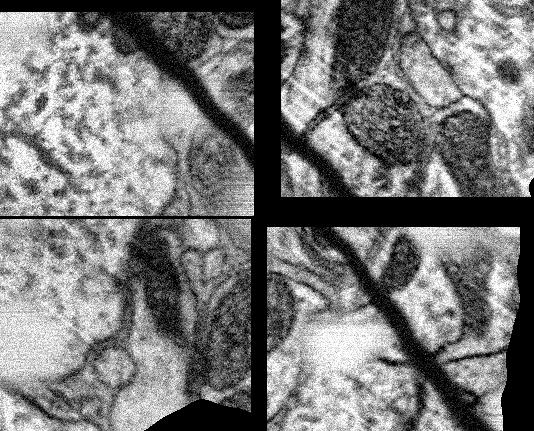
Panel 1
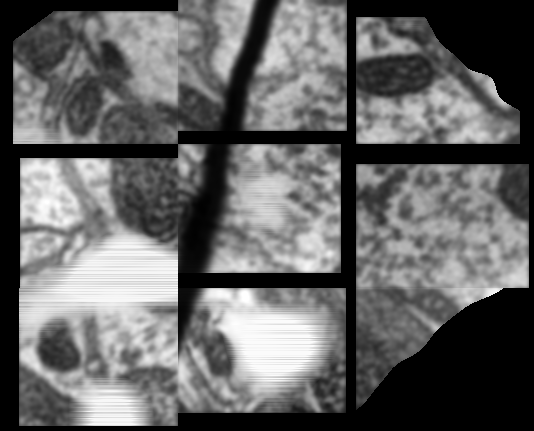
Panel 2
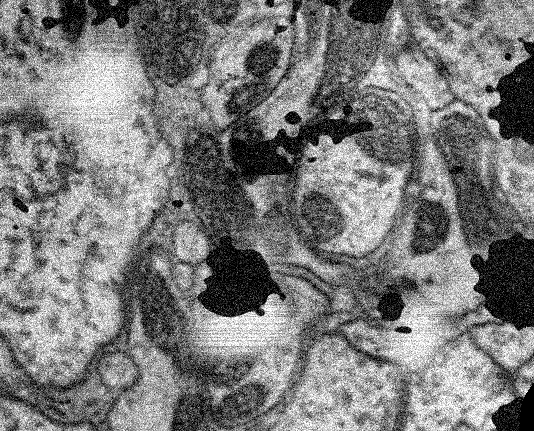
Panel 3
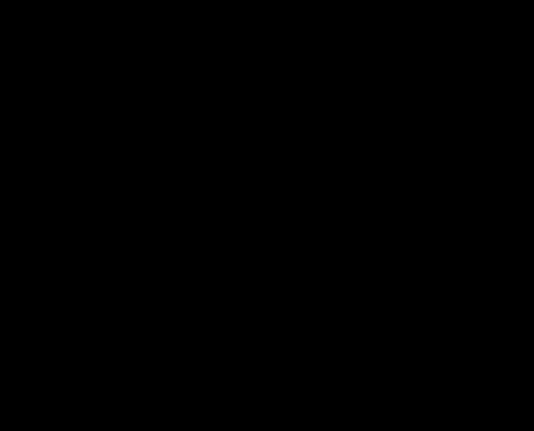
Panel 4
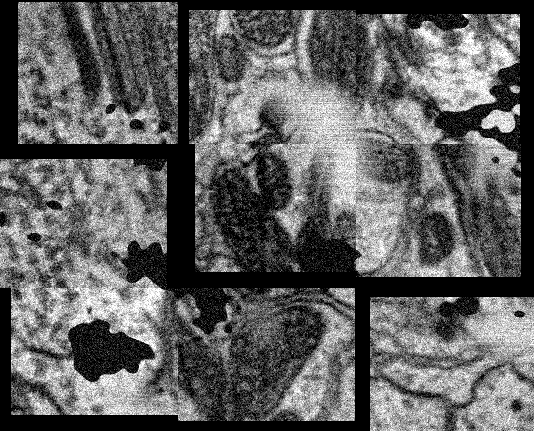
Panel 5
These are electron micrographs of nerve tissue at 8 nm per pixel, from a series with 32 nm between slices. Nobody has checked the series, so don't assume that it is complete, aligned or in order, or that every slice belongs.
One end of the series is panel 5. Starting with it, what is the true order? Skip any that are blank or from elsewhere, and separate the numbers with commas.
5, 3, 2, 1

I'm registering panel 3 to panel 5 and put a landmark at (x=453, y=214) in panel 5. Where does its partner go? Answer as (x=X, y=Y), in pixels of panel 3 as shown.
(x=452, y=202)

